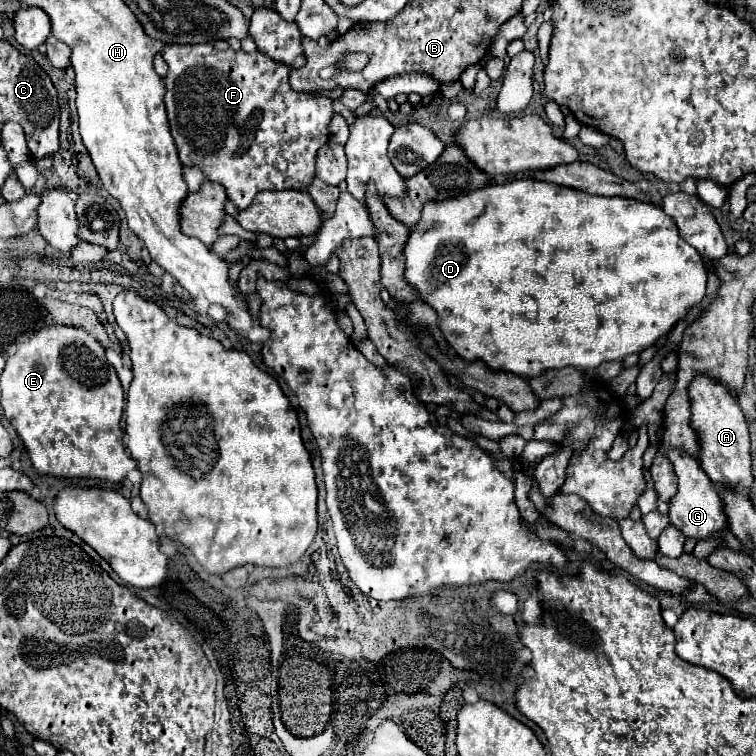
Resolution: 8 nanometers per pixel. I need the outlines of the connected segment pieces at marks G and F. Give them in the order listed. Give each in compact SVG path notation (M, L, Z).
M678 451L670 453L670 461L678 475L678 493L674 501L670 501L670 513L668 513L670 523L676 525L686 539L694 539L694 541L704 541L726 531L728 519L724 513L724 501L716 485L700 469L700 463L696 463L688 453L678 453Z
M204 43L204 45L164 45L162 49L162 57L168 63L168 75L164 79L166 83L166 111L168 111L168 121L170 121L170 131L174 137L174 143L178 147L180 153L180 161L184 167L198 167L206 179L216 181L220 185L224 185L226 193L230 195L230 201L242 211L246 207L250 207L250 203L254 201L256 193L268 189L268 191L282 191L282 189L306 189L306 185L314 179L314 161L316 161L316 151L322 147L322 137L324 137L324 145L328 141L328 125L334 117L334 107L332 107L332 99L328 97L312 97L308 93L298 93L294 89L290 89L288 85L288 73L290 67L282 65L280 61L274 61L270 57L266 57L264 53L256 51L256 53L246 53L246 51L216 51L214 45Z

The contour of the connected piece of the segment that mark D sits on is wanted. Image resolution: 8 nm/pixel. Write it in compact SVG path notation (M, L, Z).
M526 177L514 179L512 183L506 185L488 185L488 189L480 189L462 195L458 199L426 203L422 211L422 221L412 229L408 245L404 247L404 255L406 255L406 279L418 289L422 301L440 315L440 329L448 345L466 361L482 359L486 365L490 365L490 369L512 371L520 377L524 375L536 377L544 369L562 369L562 367L594 371L600 363L622 361L626 355L648 349L660 337L664 337L676 325L676 321L680 321L688 313L690 307L702 301L702 297L706 295L706 279L708 279L700 253L680 237L678 227L662 211L662 207L618 195L614 197L590 195L578 189Z

